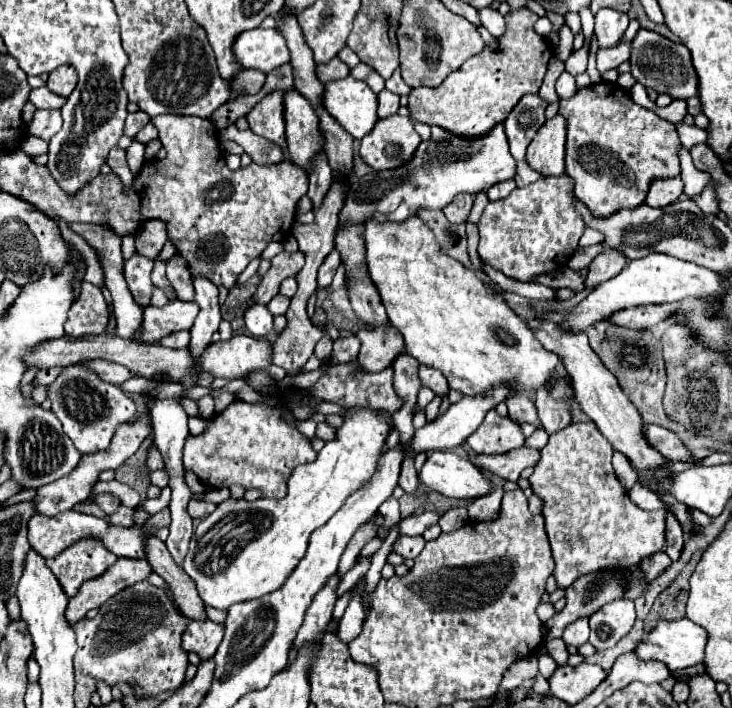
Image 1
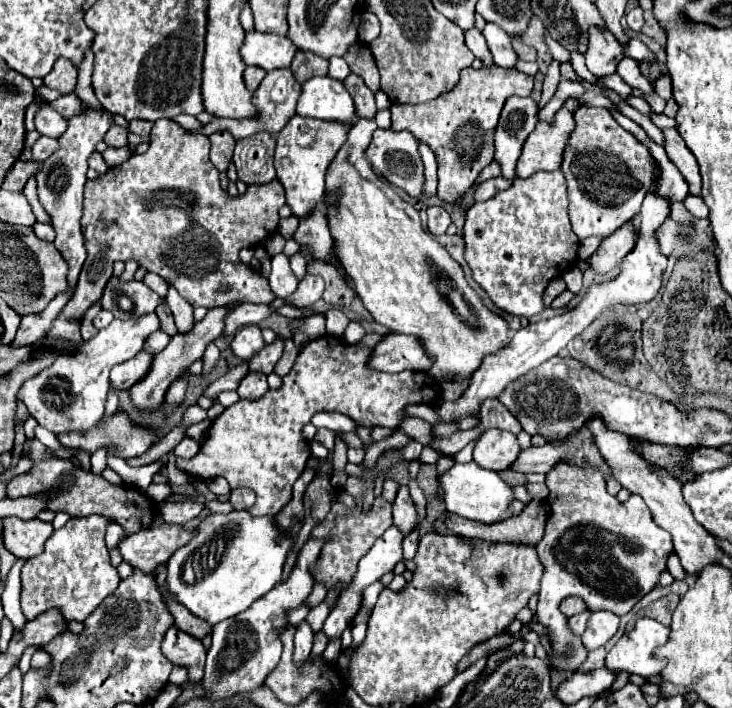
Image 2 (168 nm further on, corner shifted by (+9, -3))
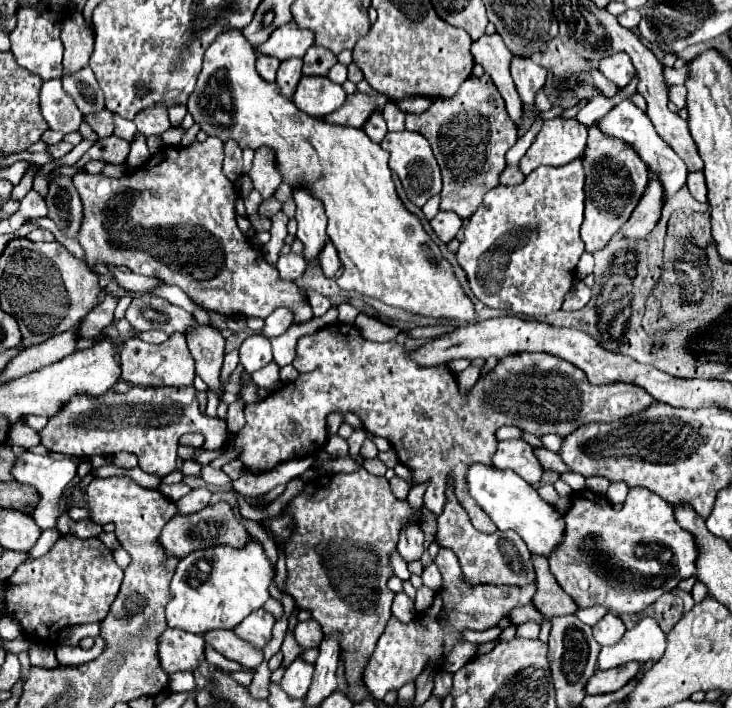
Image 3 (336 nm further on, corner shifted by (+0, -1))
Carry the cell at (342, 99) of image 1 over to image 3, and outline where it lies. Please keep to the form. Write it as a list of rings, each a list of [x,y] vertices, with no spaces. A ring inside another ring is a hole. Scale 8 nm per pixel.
[[[304,76],[292,96],[292,102],[298,110],[316,118],[324,118],[330,112],[338,110],[344,100],[344,88],[340,84],[330,82],[326,76]]]

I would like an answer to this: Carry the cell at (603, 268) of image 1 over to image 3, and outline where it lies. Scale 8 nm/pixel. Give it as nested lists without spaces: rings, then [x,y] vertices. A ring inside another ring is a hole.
[[[650,174],[650,184],[646,186],[642,200],[638,202],[638,208],[634,208],[634,216],[630,216],[630,220],[620,228],[622,234],[628,238],[648,236],[660,218],[662,206],[664,206],[662,184],[656,174]]]

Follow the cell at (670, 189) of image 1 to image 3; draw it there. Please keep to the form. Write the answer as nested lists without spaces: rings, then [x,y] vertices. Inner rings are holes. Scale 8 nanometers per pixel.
[[[692,172],[688,174],[688,182],[686,182],[690,194],[698,200],[698,202],[706,202],[706,182],[702,172]]]

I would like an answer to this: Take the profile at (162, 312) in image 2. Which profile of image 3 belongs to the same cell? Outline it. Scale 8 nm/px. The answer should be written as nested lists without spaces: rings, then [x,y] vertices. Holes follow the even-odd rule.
[[[172,334],[166,342],[152,346],[142,342],[140,338],[128,340],[120,352],[122,356],[122,380],[132,386],[190,386],[196,378],[194,370],[194,358],[188,352],[186,336],[184,334]]]

